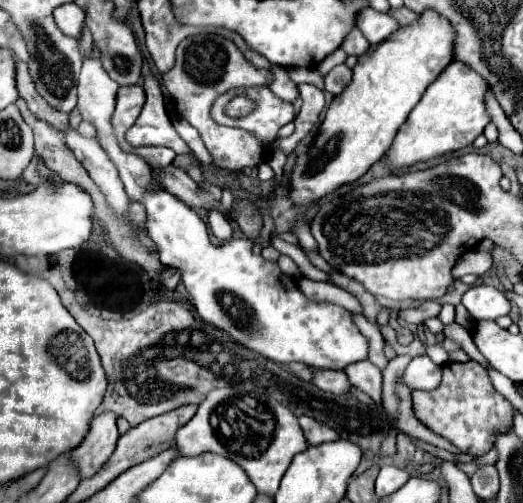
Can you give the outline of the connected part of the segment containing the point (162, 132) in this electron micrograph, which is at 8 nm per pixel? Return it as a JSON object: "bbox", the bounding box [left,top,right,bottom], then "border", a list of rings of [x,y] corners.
{"bbox":[126,75,190,153],"border":[[[152,75],[144,77],[144,91],[146,91],[146,103],[142,107],[138,121],[126,131],[128,143],[136,147],[164,145],[164,147],[174,149],[176,153],[190,151],[188,145],[178,137],[178,133],[174,131],[170,123],[158,79]]]}

